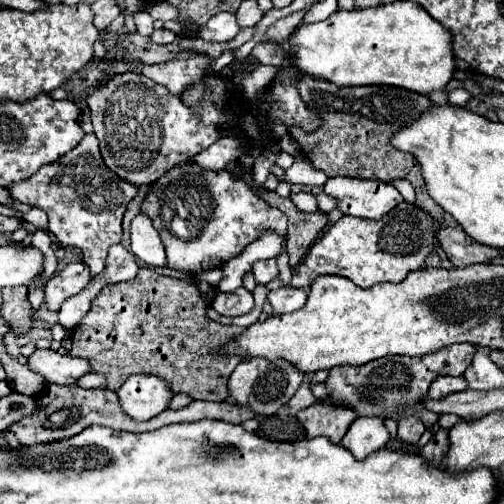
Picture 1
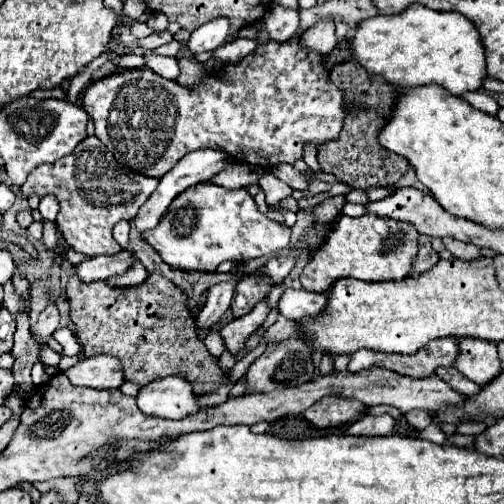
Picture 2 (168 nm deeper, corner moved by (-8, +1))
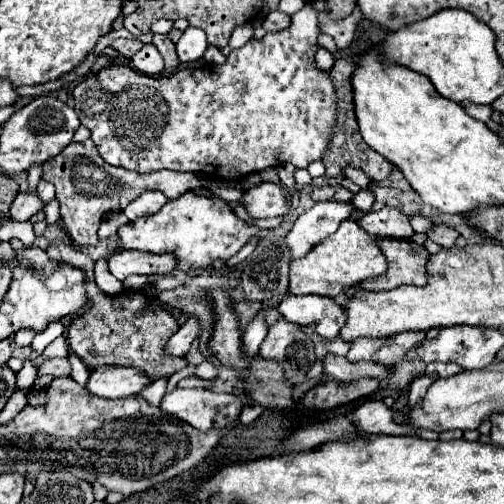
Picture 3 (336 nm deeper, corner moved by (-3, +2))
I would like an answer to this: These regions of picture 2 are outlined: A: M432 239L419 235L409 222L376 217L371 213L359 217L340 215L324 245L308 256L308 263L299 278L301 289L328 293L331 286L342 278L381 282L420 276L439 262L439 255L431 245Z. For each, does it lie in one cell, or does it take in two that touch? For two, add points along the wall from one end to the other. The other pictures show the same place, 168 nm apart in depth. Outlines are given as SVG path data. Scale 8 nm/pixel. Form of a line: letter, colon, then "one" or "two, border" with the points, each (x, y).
A: two, border (418, 234), (416, 254), (411, 262), (409, 276)

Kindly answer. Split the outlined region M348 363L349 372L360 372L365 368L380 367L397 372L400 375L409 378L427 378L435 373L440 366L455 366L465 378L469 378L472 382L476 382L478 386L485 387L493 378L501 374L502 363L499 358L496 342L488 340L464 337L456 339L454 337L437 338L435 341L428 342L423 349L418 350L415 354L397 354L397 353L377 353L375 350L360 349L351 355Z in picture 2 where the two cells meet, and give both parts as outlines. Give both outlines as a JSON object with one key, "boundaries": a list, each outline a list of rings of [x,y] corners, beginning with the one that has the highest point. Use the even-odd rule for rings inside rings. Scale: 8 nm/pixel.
{"boundaries":[[[[437,338],[428,342],[415,354],[377,353],[375,350],[360,349],[351,355],[349,372],[360,372],[365,368],[380,367],[409,378],[427,378],[440,366],[453,366],[459,357],[458,339]]],[[[464,337],[458,339],[458,346],[459,357],[453,366],[464,374],[465,378],[476,382],[480,387],[485,387],[501,374],[502,363],[496,342]]]]}

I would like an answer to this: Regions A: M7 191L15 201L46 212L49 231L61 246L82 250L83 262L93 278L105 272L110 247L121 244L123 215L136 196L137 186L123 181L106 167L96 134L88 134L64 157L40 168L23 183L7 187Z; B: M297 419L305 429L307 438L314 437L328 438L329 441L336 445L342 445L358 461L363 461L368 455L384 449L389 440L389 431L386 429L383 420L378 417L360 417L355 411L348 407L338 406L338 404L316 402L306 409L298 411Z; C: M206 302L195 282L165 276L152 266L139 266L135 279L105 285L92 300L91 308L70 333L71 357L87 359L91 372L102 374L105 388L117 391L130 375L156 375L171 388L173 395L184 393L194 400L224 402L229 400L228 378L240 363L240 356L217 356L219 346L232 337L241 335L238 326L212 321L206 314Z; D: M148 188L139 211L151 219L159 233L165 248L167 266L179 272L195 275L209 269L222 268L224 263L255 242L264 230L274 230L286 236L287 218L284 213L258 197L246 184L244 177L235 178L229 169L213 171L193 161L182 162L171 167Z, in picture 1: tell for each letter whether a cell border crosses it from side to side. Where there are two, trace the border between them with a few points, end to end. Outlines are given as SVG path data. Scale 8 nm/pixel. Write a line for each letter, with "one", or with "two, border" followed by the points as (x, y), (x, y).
A: one
B: two, border (359, 416), (347, 428), (339, 444)
C: one
D: one

